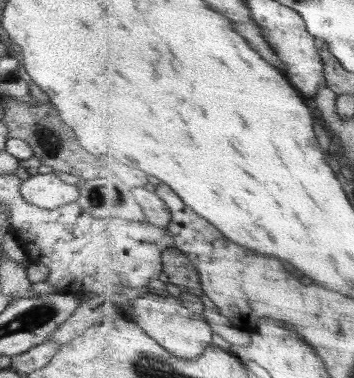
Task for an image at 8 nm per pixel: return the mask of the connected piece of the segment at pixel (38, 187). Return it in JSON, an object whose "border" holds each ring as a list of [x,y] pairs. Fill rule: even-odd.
{"border":[[[44,169],[23,180],[19,191],[26,202],[48,210],[77,202],[79,197],[77,181]]]}

